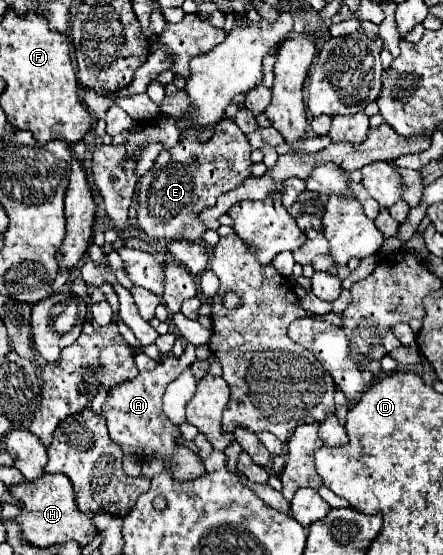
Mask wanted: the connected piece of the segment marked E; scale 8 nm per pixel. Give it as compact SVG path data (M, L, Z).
M230 119L216 123L214 135L208 141L200 141L198 129L184 129L180 141L168 151L162 151L152 169L138 179L140 205L136 219L140 229L154 239L186 239L200 243L206 231L200 213L214 207L222 193L238 187L250 175L250 153L248 137Z

